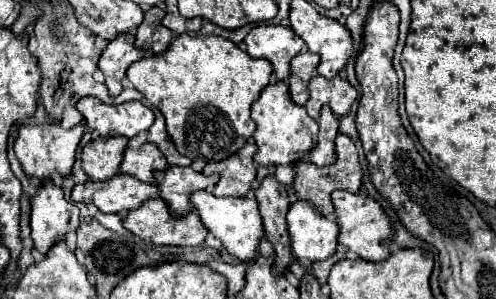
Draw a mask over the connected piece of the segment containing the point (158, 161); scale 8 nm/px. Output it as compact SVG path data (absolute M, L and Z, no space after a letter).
M145 142L139 150L127 148L121 162L121 172L131 174L143 182L153 182L153 170L165 168L167 168L165 156L151 142Z

